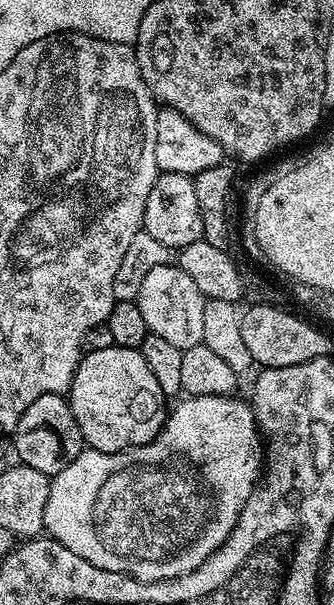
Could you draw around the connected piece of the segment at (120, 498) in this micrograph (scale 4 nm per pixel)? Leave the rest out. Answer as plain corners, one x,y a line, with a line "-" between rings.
234,395
187,396
178,401
180,404
176,408
170,409
167,419
163,422
163,429
148,444
136,444
133,448
126,448
124,452
102,452
96,448
84,447
83,452
77,454
77,458
73,458
69,466
65,466
65,470
50,477
51,493
45,505
43,524
46,535
61,542
61,546
73,550
73,554
85,558
85,562
93,562
93,566
101,570
125,572
141,580
172,580
181,574
197,570
197,566
201,566
227,541
239,520
245,502
260,483
261,473
265,468
265,444
261,439
259,425
255,422
255,409
246,399
235,399

